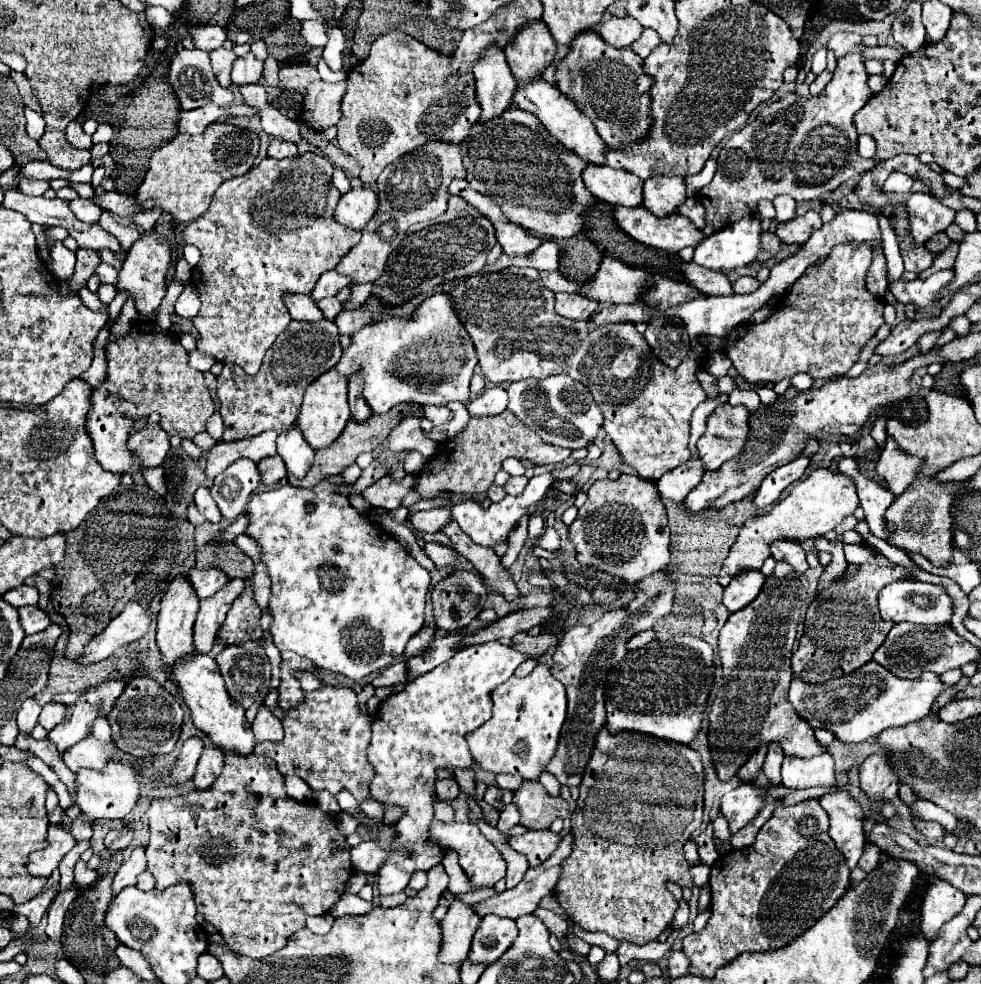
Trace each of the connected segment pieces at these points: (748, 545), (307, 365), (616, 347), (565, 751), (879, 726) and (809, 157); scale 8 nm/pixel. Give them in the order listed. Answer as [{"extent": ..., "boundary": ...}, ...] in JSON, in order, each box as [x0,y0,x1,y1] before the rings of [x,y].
[{"extent":[719,468,859,586],"boundary":[[[817,468],[807,480],[797,484],[785,500],[777,502],[765,516],[751,518],[745,522],[741,534],[737,536],[735,544],[729,550],[729,556],[723,562],[719,584],[727,586],[733,576],[745,570],[759,570],[763,562],[769,558],[769,544],[773,540],[779,538],[803,540],[803,538],[813,538],[817,534],[827,534],[835,530],[845,516],[851,516],[857,506],[859,506],[859,496],[853,478],[845,476],[843,472],[833,474],[829,468]]]},{"extent":[217,318,343,442],"boundary":[[[325,318],[319,322],[291,320],[285,332],[281,332],[267,350],[261,370],[255,376],[245,376],[245,370],[237,364],[225,364],[217,376],[217,396],[221,402],[219,412],[225,420],[223,440],[231,442],[251,438],[265,430],[283,430],[295,424],[307,384],[311,384],[311,380],[323,372],[331,370],[339,362],[341,354],[343,350],[339,344],[339,332],[333,322]]]},{"extent":[443,268,707,480],"boundary":[[[505,268],[503,272],[473,274],[467,280],[453,280],[451,290],[443,290],[455,300],[455,312],[467,334],[471,336],[481,374],[493,384],[519,382],[523,378],[545,378],[551,374],[567,374],[585,384],[603,412],[603,430],[615,444],[619,458],[631,466],[641,478],[659,480],[663,472],[687,464],[689,450],[689,420],[693,410],[707,400],[697,372],[703,368],[707,350],[699,356],[695,350],[677,366],[667,368],[653,352],[635,324],[607,324],[595,326],[591,320],[567,320],[553,308],[553,292],[541,284],[535,268]]]},{"extent":[547,570,675,786],"boundary":[[[671,570],[655,572],[641,582],[637,582],[633,590],[633,600],[623,608],[607,610],[601,620],[591,626],[573,626],[565,632],[553,654],[553,676],[563,682],[567,690],[567,722],[561,730],[561,740],[557,754],[549,762],[547,770],[557,776],[563,786],[579,786],[585,766],[589,762],[595,734],[605,724],[605,676],[611,666],[625,658],[627,642],[643,632],[651,630],[657,620],[673,612],[675,604],[675,580]]]},{"extent":[789,660,953,744],"boundary":[[[871,660],[869,664],[861,666],[859,670],[847,676],[829,680],[819,686],[793,678],[789,688],[789,702],[801,718],[819,718],[819,726],[815,728],[831,730],[843,744],[859,744],[869,738],[875,738],[879,732],[887,728],[907,726],[933,714],[937,698],[949,688],[953,686],[947,686],[941,680],[941,676],[935,676],[931,672],[923,674],[923,678],[905,680],[887,672],[887,668]]]},{"extent":[701,48,873,230],"boundary":[[[859,48],[849,52],[847,56],[837,60],[837,68],[833,72],[831,82],[819,96],[803,98],[795,92],[785,94],[783,98],[765,106],[757,118],[745,124],[739,132],[735,132],[719,150],[717,156],[717,172],[711,184],[701,190],[701,204],[705,206],[705,222],[715,230],[721,230],[735,220],[745,216],[753,216],[757,212],[759,200],[773,200],[779,194],[789,194],[797,202],[819,200],[825,192],[839,188],[845,180],[871,170],[873,164],[865,164],[857,154],[857,132],[853,124],[853,116],[867,104],[873,92],[867,86],[867,72],[863,60],[859,56]]]}]

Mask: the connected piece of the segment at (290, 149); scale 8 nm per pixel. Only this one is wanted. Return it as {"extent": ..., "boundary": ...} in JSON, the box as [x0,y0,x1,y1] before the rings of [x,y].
{"extent":[269,140,297,160],"boundary":[[[273,140],[269,146],[269,156],[277,160],[297,156],[297,144],[287,144],[287,140]]]}

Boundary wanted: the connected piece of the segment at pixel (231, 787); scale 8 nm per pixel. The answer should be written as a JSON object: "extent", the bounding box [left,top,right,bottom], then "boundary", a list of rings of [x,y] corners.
{"extent":[147,754,353,958],"boundary":[[[227,754],[225,756],[225,768],[223,768],[221,776],[215,780],[215,784],[211,784],[211,788],[207,788],[203,792],[191,790],[189,794],[175,796],[175,798],[155,798],[147,806],[147,818],[149,818],[149,828],[151,828],[151,840],[149,840],[149,846],[147,846],[147,870],[153,872],[155,880],[157,880],[155,888],[165,890],[167,886],[171,886],[175,882],[191,884],[193,894],[195,894],[197,912],[203,914],[203,918],[211,926],[217,928],[217,932],[223,936],[223,940],[235,952],[251,956],[251,958],[265,958],[265,956],[275,954],[277,950],[281,950],[287,944],[287,940],[295,932],[299,932],[305,926],[305,920],[309,916],[327,914],[337,904],[341,894],[345,892],[345,884],[349,882],[349,878],[353,874],[353,866],[351,866],[351,860],[349,860],[351,846],[347,846],[347,838],[339,832],[335,816],[325,814],[315,804],[307,804],[307,802],[299,802],[295,798],[289,798],[285,794],[285,778],[275,768],[275,762],[271,758],[263,758],[263,756],[255,756],[255,754],[251,754],[251,756]]]}

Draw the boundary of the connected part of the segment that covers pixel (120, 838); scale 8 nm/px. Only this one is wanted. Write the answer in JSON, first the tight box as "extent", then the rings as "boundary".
{"extent":[105,823,133,850],"boundary":[[[124,823],[124,833],[120,833],[116,830],[109,832],[109,836],[105,838],[105,846],[109,850],[123,850],[133,838],[133,831],[127,827],[127,824]]]}

